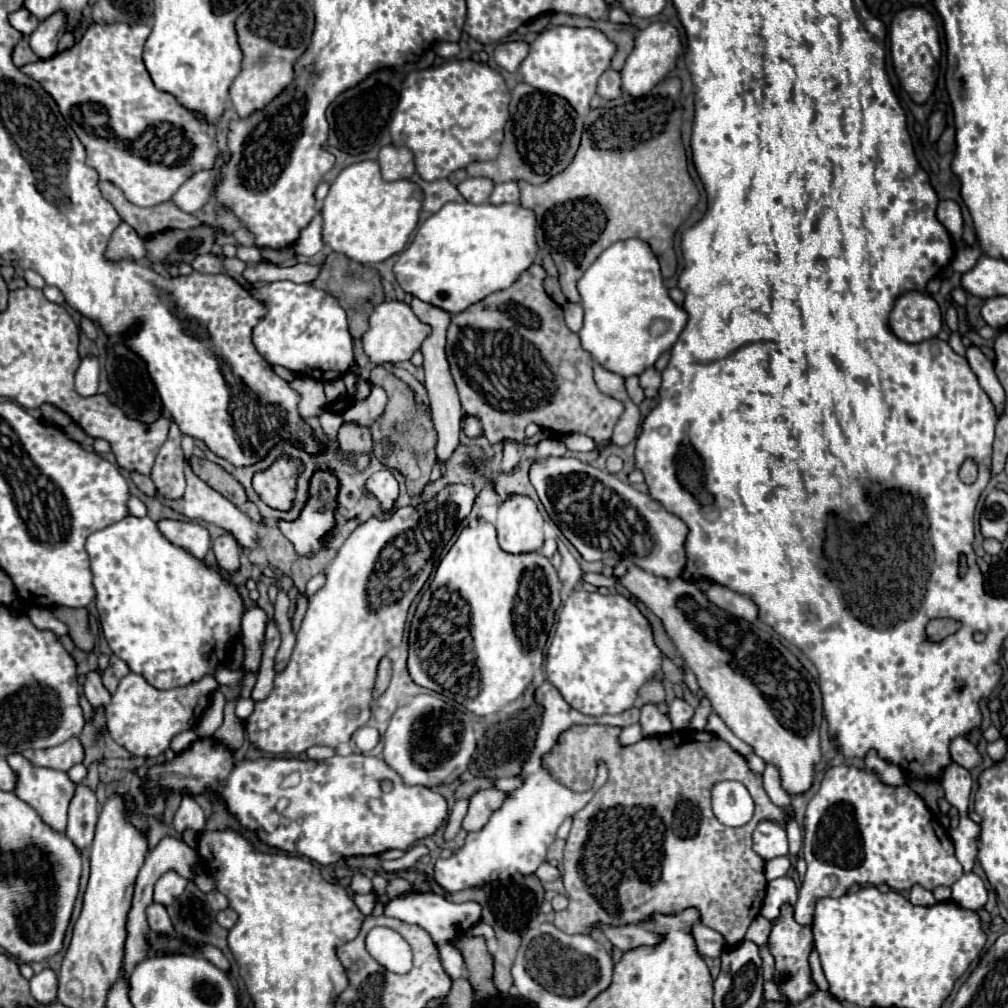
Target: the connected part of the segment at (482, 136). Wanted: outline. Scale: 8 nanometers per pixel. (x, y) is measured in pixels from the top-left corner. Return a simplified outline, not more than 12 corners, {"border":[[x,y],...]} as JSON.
{"border":[[472,59],[412,71],[390,137],[424,181],[498,155],[510,91]]}

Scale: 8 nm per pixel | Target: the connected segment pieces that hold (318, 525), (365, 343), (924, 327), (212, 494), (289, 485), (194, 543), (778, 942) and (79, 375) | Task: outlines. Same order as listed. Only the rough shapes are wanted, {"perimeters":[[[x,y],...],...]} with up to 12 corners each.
{"perimeters":[[[316,471],[298,521],[282,521],[296,553],[322,549],[334,527],[338,481]],[[406,303],[370,315],[362,349],[376,365],[408,361],[430,335]],[[918,291],[898,297],[892,333],[922,343],[942,329],[938,303]],[[186,463],[184,497],[164,505],[256,547],[256,525]],[[280,455],[254,473],[252,489],[272,509],[290,511],[302,461]],[[162,519],[158,529],[170,543],[200,561],[210,535],[200,523]],[[780,907],[768,949],[774,983],[790,1003],[816,991],[808,955],[814,935]],[[84,357],[76,371],[76,393],[98,393],[98,359]]]}

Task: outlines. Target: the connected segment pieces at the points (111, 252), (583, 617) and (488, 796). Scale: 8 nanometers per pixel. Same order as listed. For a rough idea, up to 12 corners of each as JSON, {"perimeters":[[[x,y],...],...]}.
{"perimeters":[[[122,223],[110,237],[108,261],[142,261],[144,239]],[[574,591],[546,677],[584,715],[622,713],[662,651],[622,595]],[[500,789],[478,791],[462,827],[480,831],[508,799]]]}

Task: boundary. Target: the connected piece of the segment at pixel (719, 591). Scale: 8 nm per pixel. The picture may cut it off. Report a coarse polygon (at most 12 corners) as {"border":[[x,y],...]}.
{"border":[[712,585],[706,597],[720,609],[754,623],[756,603],[724,585]]}

